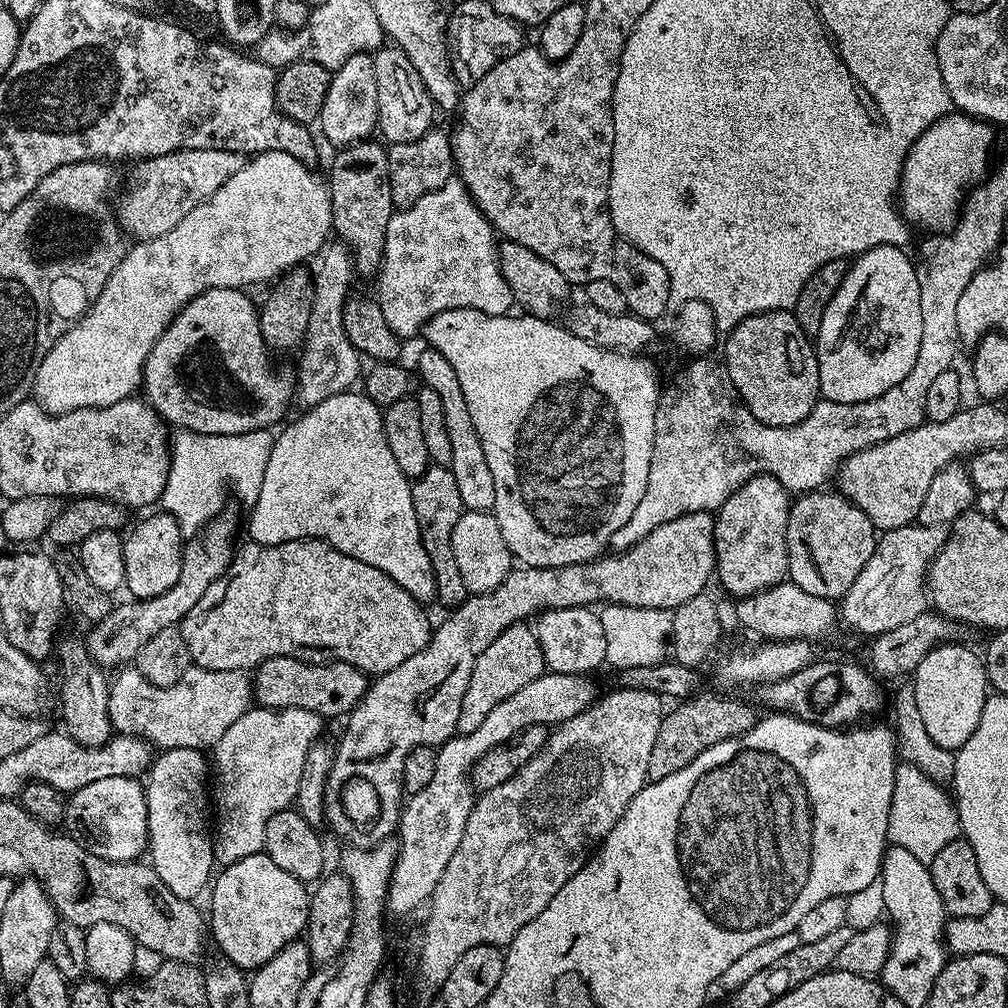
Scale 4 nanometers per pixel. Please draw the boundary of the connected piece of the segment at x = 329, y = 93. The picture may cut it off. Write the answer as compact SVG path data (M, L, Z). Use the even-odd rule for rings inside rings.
M361 54L351 56L340 68L332 72L330 90L326 90L326 102L322 102L322 110L318 127L319 135L335 146L359 144L369 139L377 131L378 122L378 81L374 78L374 62L372 56Z

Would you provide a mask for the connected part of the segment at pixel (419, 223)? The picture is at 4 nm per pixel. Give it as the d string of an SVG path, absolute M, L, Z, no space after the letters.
M458 178L447 180L438 190L430 190L430 194L418 198L418 202L393 211L390 224L386 226L379 280L378 303L382 315L399 338L412 336L415 332L417 335L427 320L446 310L473 308L487 316L507 316L514 308L510 286L506 286L506 278L502 278L494 229L480 213L480 207L472 200L467 186Z

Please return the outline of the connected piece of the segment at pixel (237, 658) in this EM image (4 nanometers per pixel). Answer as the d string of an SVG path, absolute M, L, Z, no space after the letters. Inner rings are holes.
M291 540L280 544L253 544L248 542L245 544L246 546L241 552L239 549L233 555L228 569L212 583L210 590L206 590L206 594L202 594L202 598L198 598L194 610L190 610L190 614L186 614L178 625L180 633L186 638L186 646L190 646L190 654L195 667L206 670L238 670L243 672L255 669L257 664L263 660L269 660L272 656L299 653L301 651L299 648L345 648L348 652L357 652L358 655L373 660L376 663L375 671L382 673L394 670L394 667L406 662L420 649L424 649L431 640L434 626L432 621L430 622L424 610L425 605L421 601L414 599L407 589L396 582L394 578L390 578L390 574L382 574L382 570L378 570L374 566L366 566L366 562L358 562L358 558L350 558L350 554L342 554L342 550L330 546L325 540Z

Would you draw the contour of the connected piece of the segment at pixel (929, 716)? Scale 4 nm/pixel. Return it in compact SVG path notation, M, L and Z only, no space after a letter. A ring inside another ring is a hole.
M953 642L932 648L930 654L918 662L912 684L914 698L918 698L918 710L930 738L934 738L938 746L953 750L960 748L966 738L974 734L974 726L978 726L978 718L982 718L982 706L990 694L983 659L962 645Z

